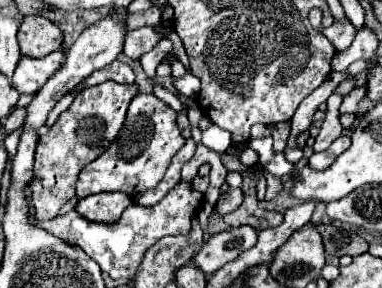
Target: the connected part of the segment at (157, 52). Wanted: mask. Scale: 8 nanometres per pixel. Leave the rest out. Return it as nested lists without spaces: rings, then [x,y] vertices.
[[[162,39],[151,51],[142,55],[139,59],[143,70],[149,78],[153,78],[156,68],[163,58],[172,51],[172,42],[169,39]]]

